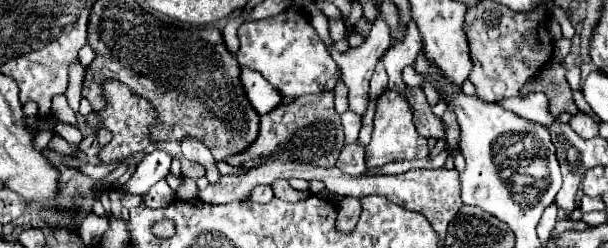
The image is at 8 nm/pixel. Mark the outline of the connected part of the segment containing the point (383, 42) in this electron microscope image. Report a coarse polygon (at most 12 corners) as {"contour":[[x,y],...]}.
{"contour":[[382,20],[366,42],[330,55],[348,88],[348,110],[364,118],[374,68],[392,44]]}

